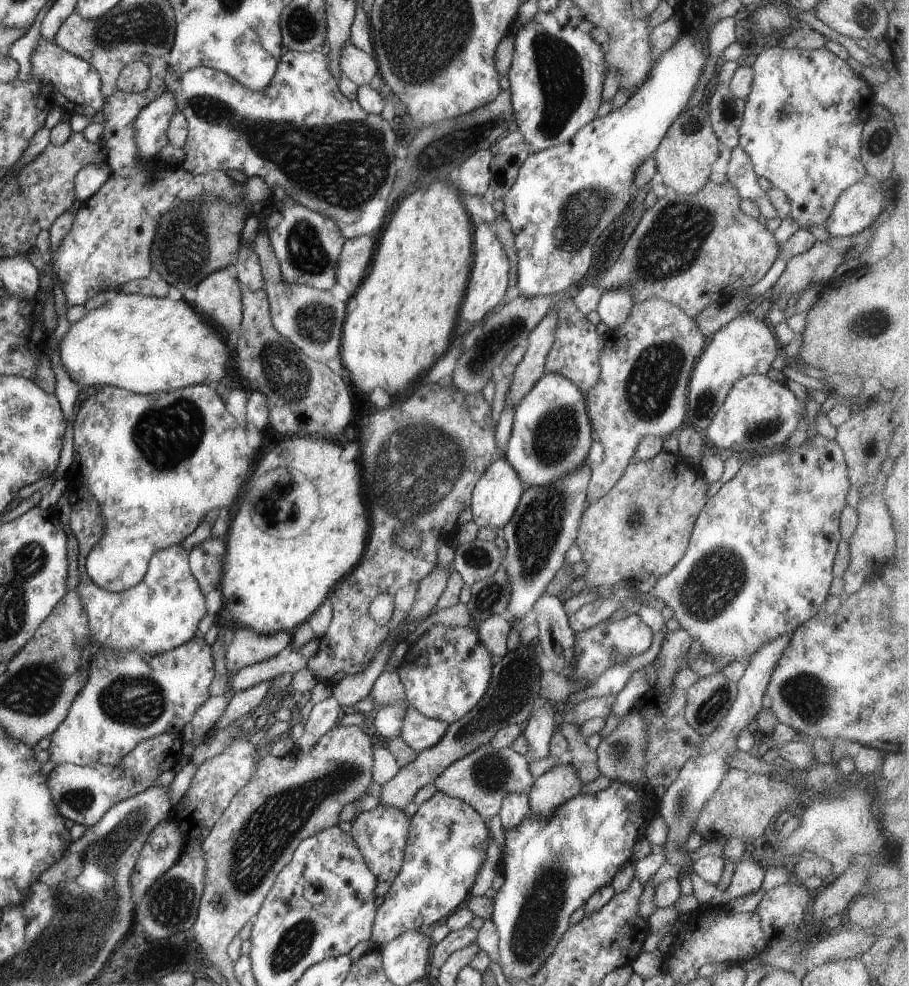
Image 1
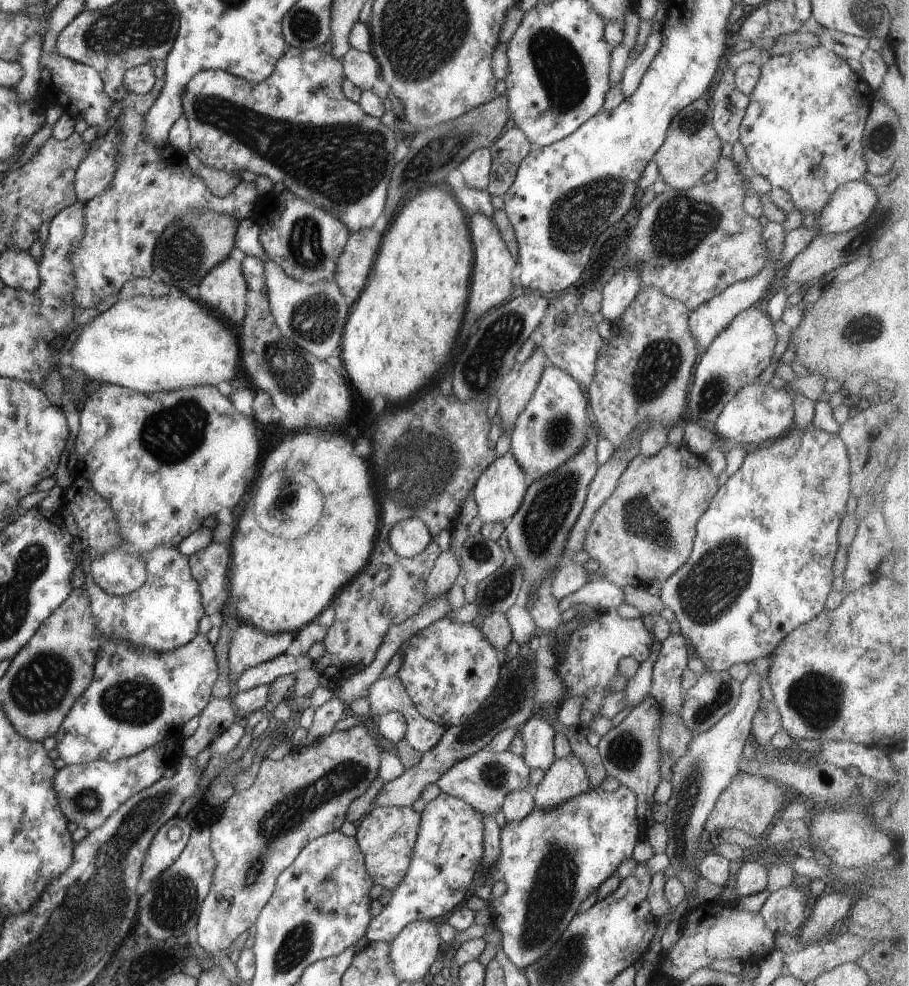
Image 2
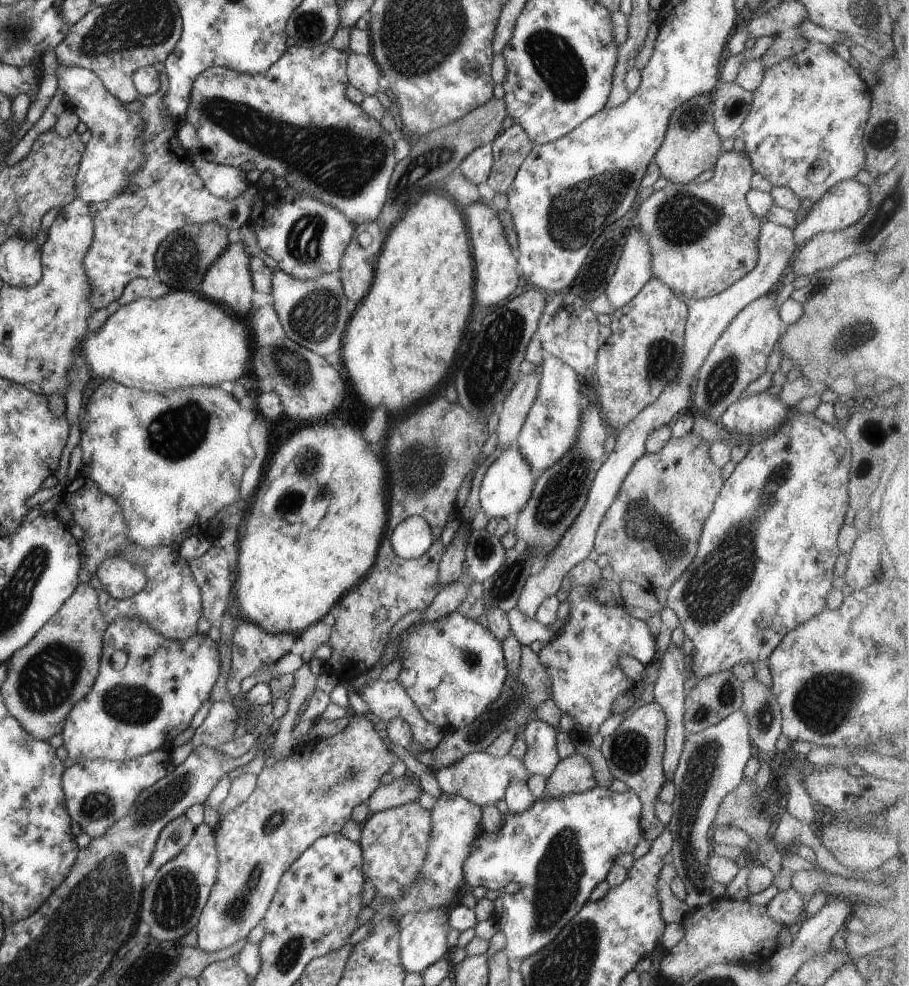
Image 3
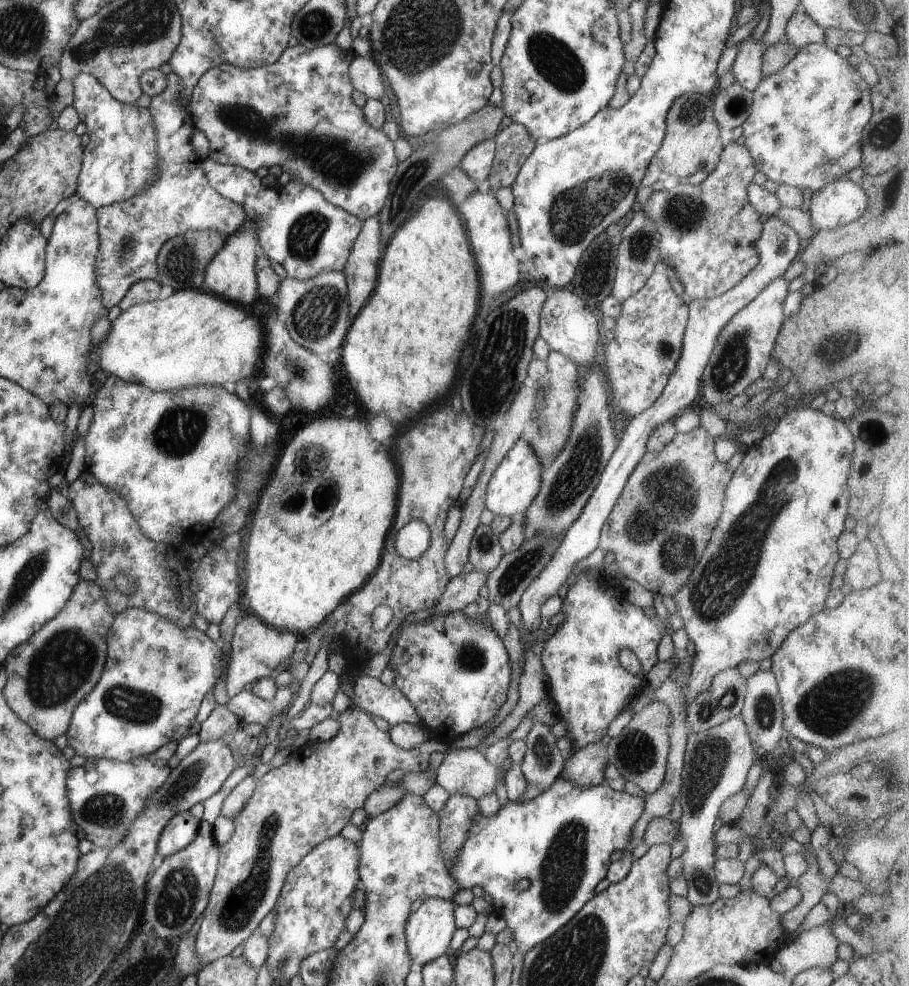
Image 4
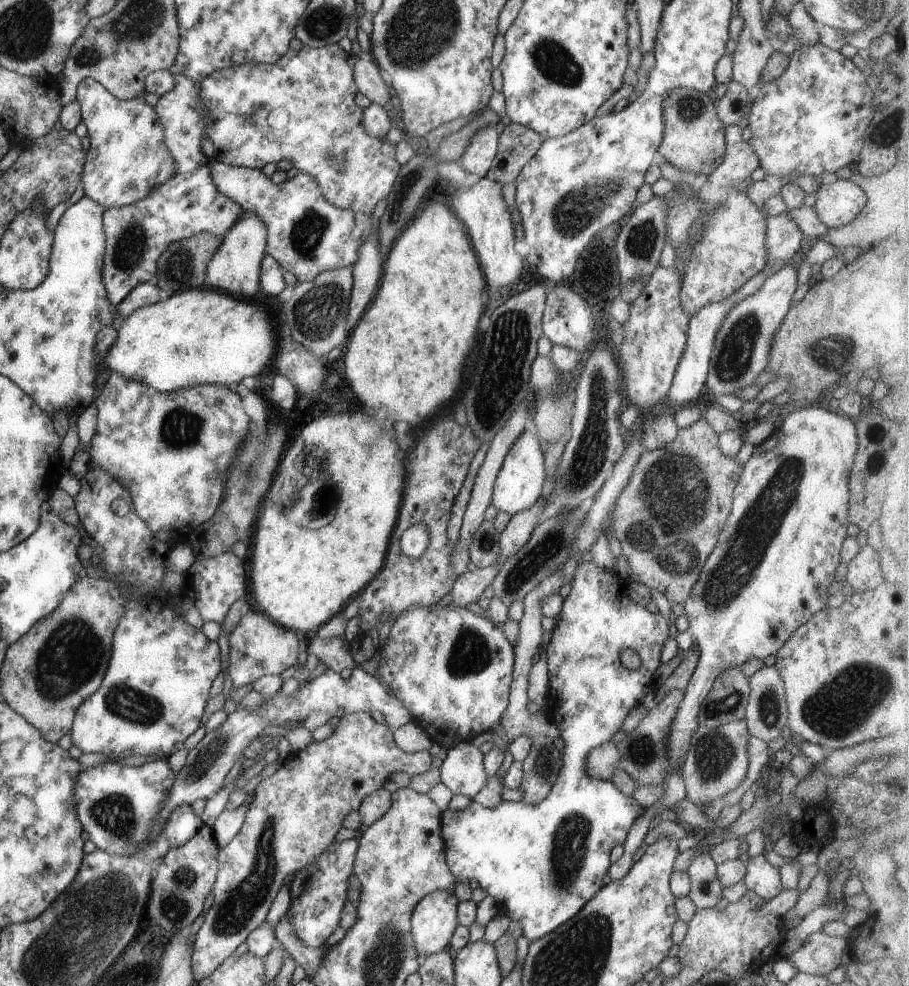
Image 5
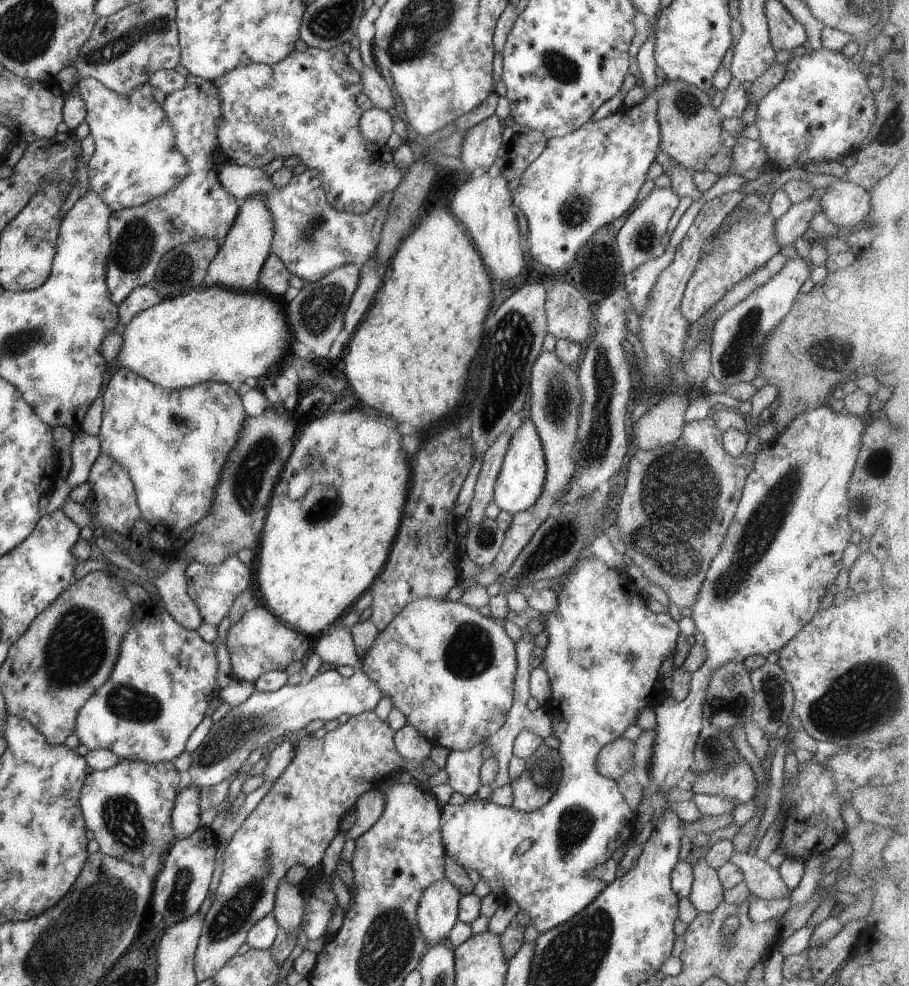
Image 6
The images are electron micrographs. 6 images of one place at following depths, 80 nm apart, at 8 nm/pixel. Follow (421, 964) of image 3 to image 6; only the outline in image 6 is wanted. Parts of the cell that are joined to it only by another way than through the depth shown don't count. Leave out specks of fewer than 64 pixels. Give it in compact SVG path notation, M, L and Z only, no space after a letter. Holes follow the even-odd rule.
M444 877L433 882L420 897L417 908L417 919L420 932L427 940L427 945L446 942L447 934L459 920L458 888Z

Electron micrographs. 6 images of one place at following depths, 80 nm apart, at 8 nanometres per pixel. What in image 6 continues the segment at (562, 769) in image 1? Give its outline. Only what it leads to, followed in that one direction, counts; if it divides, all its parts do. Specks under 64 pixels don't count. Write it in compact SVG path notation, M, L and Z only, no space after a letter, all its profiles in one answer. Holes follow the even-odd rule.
M620 737L604 745L597 756L598 770L605 776L617 781L630 769L634 770L634 741Z

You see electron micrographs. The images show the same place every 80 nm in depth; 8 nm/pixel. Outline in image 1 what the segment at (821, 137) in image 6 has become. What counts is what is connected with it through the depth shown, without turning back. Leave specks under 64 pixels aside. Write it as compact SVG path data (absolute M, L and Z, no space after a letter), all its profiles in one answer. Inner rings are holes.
M780 46L765 47L761 54L756 57L755 62L750 62L753 66L753 81L750 94L745 98L746 104L743 110L743 119L739 128L739 145L749 156L750 162L759 177L764 177L772 183L774 188L781 190L789 198L791 211L789 212L794 220L800 225L800 228L809 230L811 226L824 225L830 216L836 201L849 186L869 180L866 167L861 161L861 136L865 122L871 117L874 110L880 104L883 98L883 92L869 82L865 75L857 75L852 68L830 52L825 46L821 49L784 49Z

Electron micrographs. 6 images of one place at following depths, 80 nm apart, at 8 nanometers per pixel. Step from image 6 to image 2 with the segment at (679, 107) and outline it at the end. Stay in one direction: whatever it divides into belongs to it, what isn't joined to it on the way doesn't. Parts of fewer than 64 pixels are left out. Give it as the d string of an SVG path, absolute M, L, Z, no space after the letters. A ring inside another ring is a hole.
M705 96L688 103L672 119L662 146L653 156L659 173L668 187L688 190L701 182L701 178L710 170L714 170L721 159L724 143L717 135L712 124L712 109Z

